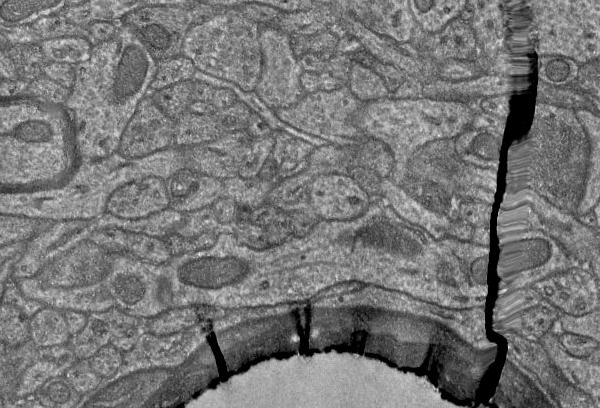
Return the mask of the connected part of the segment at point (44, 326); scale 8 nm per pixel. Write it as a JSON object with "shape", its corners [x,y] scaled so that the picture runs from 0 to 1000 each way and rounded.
{"shape":[[[85,752],[63,762],[48,784],[48,814],[63,853],[110,846],[118,826],[103,765]]]}

